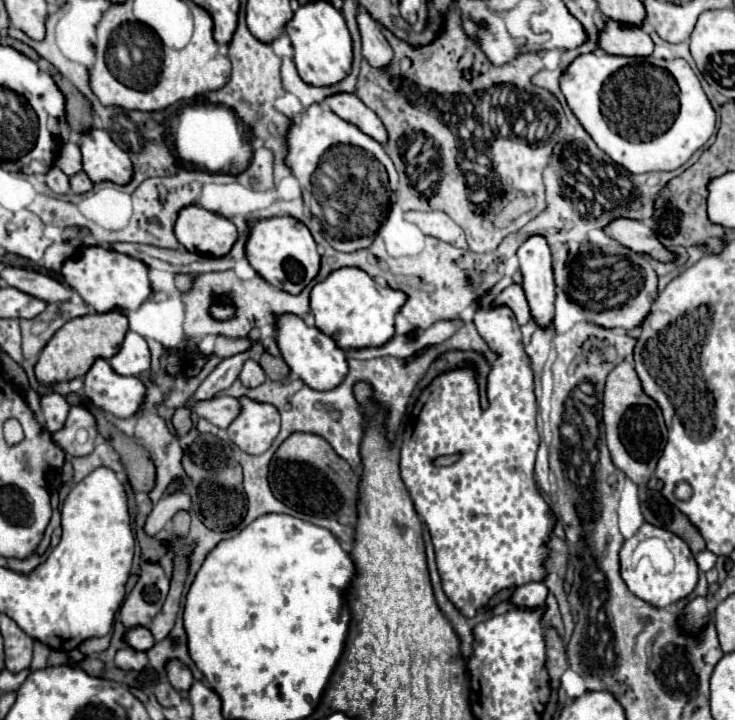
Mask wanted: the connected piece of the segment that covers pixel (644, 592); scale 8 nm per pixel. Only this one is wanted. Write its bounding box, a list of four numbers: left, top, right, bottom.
[621,522,699,608]

